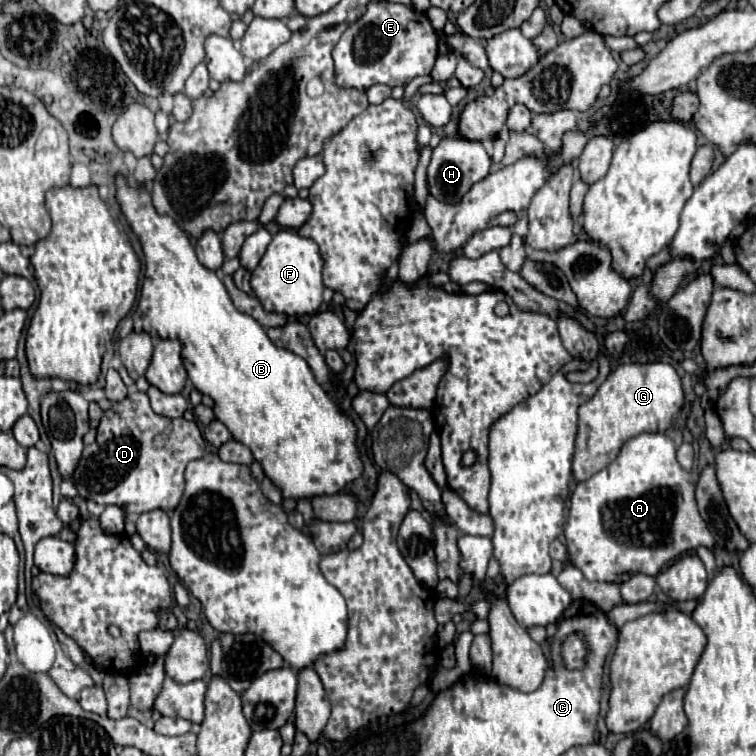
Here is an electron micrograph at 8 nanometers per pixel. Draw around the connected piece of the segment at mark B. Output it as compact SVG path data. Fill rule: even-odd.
M117 176L117 198L145 252L147 270L139 306L133 314L135 332L147 332L151 338L179 338L183 342L183 364L187 376L201 394L213 398L215 418L229 428L235 440L251 450L253 458L261 464L265 476L281 490L283 498L311 500L315 496L343 492L347 484L363 474L363 460L359 456L357 428L353 420L343 414L339 404L327 390L323 390L301 356L285 348L277 348L253 316L235 308L219 276L199 264L189 236L173 222L173 218L155 212L147 188L129 186L125 178Z

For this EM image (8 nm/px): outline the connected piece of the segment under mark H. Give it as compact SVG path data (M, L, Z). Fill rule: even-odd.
M461 134L441 138L439 146L433 150L431 164L429 164L429 192L433 198L455 204L463 198L463 194L479 180L489 174L491 158L477 140L465 140Z

